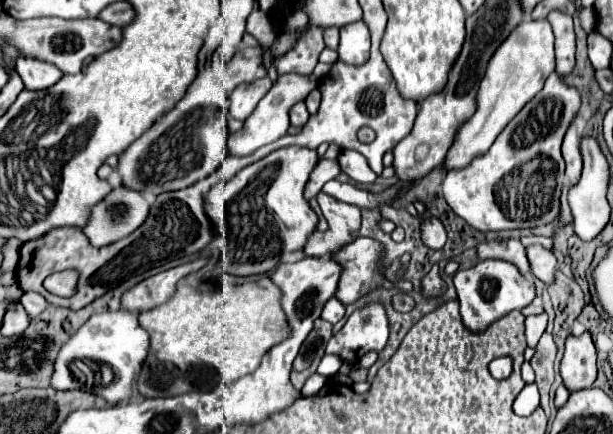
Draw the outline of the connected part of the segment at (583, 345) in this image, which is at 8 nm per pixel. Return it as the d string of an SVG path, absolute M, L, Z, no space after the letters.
M591 333L575 337L569 335L565 341L565 355L561 359L561 377L569 391L591 387L597 377L597 353Z

